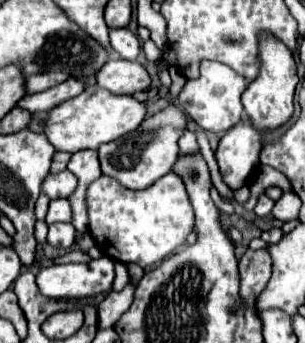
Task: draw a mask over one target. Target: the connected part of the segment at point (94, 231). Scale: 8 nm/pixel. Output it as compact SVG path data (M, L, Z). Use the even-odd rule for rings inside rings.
M173 172L159 178L147 190L129 190L119 186L117 180L101 176L89 184L85 204L89 214L89 234L101 254L123 264L139 264L141 268L149 268L181 248L195 222L185 184Z

